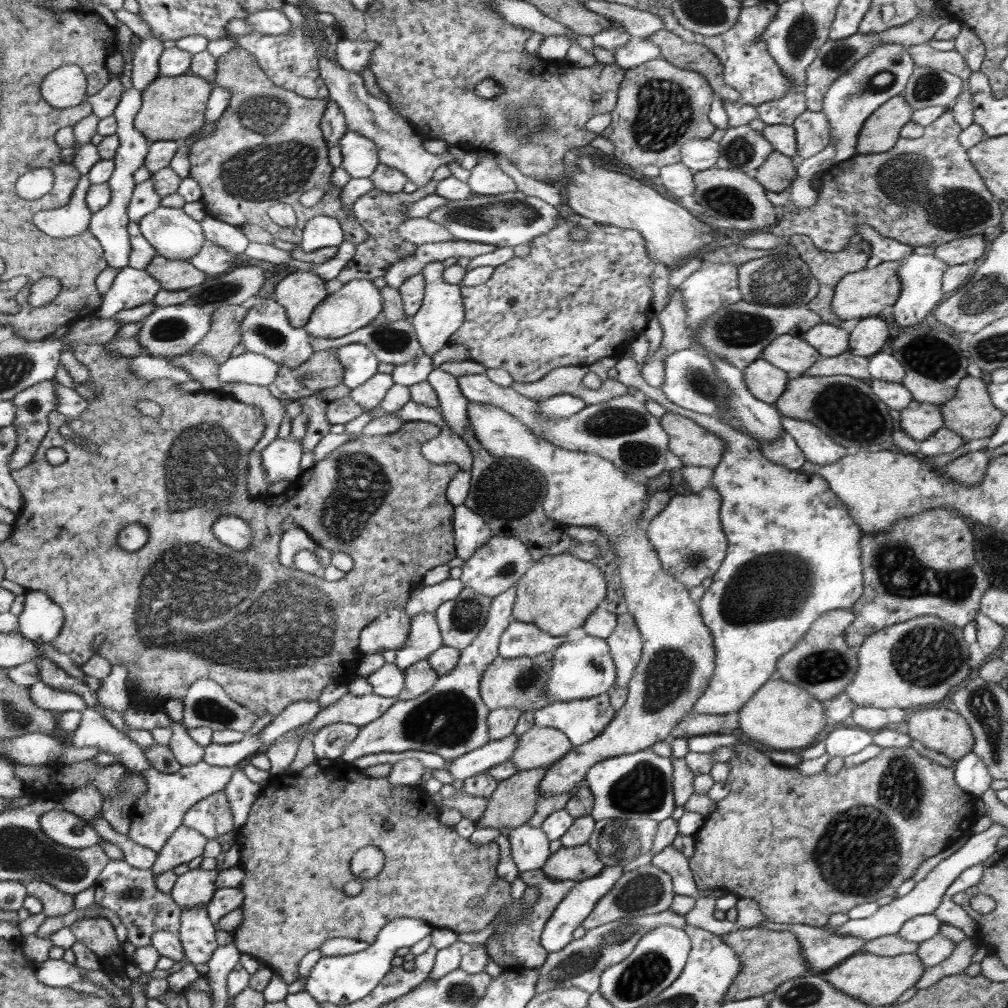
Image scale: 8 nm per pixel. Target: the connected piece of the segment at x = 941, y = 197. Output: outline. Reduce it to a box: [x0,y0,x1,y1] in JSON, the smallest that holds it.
[770,110,1002,252]

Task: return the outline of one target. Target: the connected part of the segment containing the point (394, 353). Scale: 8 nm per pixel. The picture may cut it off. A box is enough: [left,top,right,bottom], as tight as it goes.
[309,314,424,366]

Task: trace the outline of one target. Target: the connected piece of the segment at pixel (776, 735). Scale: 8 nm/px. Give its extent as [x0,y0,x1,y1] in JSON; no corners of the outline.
[738,679,826,750]

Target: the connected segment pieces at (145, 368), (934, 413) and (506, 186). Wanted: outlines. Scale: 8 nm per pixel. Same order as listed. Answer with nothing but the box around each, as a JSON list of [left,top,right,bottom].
[[130,354,193,385],[899,400,944,440],[468,153,517,196]]

